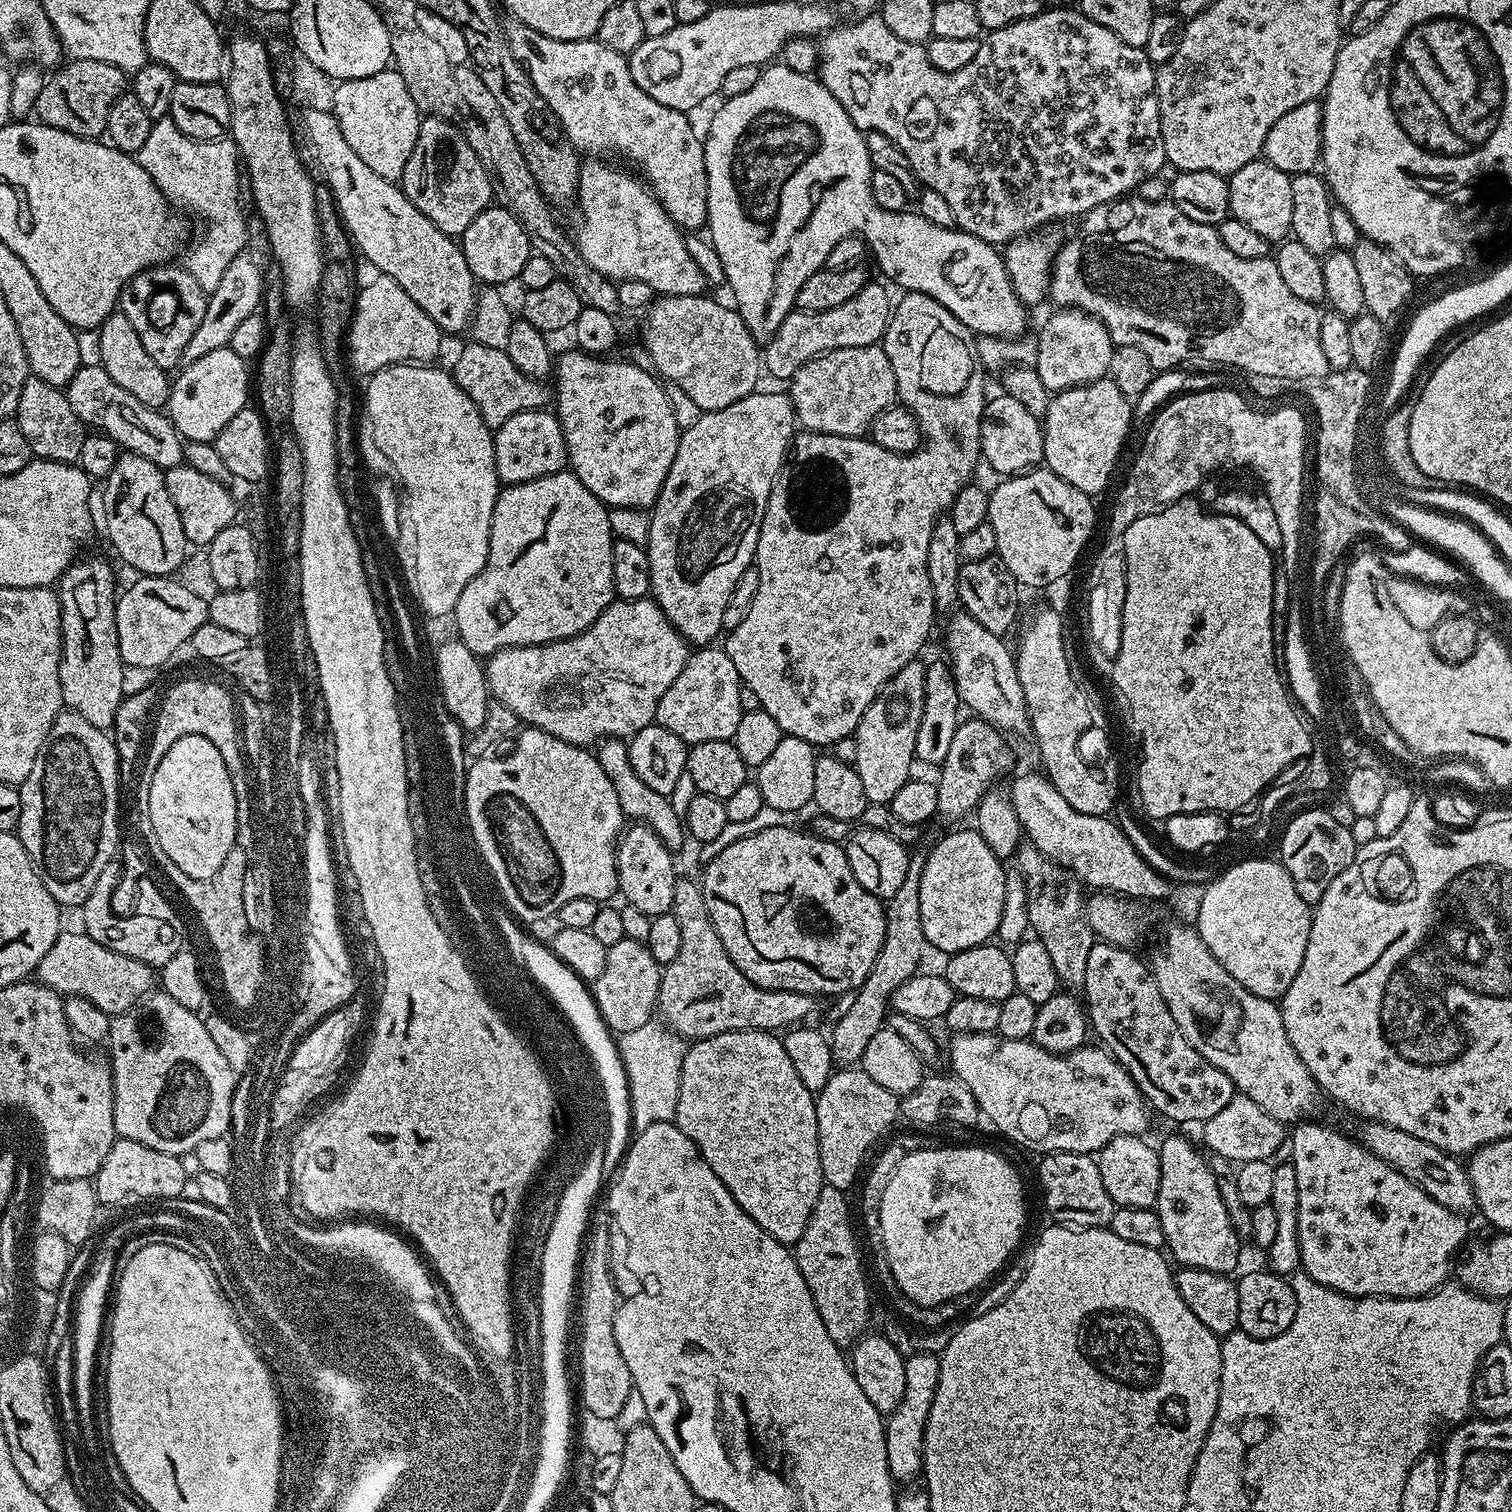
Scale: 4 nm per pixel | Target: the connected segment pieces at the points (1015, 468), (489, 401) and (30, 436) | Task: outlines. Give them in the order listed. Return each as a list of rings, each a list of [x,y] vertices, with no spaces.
[[[1007,394],[987,401],[980,419],[980,450],[983,463],[1007,478],[1035,469],[1044,459],[1044,430],[1041,421],[1022,402]]]
[[[471,342],[456,356],[456,365],[450,368],[456,384],[474,406],[478,406],[478,414],[482,414],[482,422],[490,429],[498,429],[506,418],[514,418],[514,414],[525,412],[531,408],[543,409],[550,400],[550,388],[547,383],[531,380],[510,358],[503,348],[482,346],[478,342]]]
[[[29,375],[28,381],[22,386],[22,394],[18,394],[18,410],[14,419],[22,430],[26,442],[30,442],[33,457],[62,462],[63,464],[76,464],[79,461],[82,454],[82,442],[86,435],[86,426],[78,418],[78,414],[74,414],[74,409],[70,407],[65,389],[55,388],[50,386],[50,382],[42,382],[42,378]]]

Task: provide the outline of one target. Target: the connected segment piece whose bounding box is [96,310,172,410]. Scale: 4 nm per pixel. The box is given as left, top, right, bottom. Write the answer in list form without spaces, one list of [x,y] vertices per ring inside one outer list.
[[[119,310],[111,312],[100,323],[98,335],[100,335],[96,340],[96,348],[100,351],[98,363],[106,370],[106,374],[110,374],[110,378],[114,378],[114,382],[118,382],[122,390],[138,398],[142,406],[150,406],[157,410],[167,409],[172,389],[169,373],[162,366],[158,366],[158,362],[150,358],[150,354],[146,354],[146,349],[142,347],[130,318],[126,318],[126,314]]]

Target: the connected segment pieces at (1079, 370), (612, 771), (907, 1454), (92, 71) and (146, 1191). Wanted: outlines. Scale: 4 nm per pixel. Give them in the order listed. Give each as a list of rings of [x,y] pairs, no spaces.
[[[1062,308],[1053,313],[1036,336],[1035,370],[1038,378],[1042,378],[1042,386],[1046,386],[1049,394],[1055,394],[1105,379],[1114,345],[1104,323],[1080,308]]]
[[[609,738],[597,743],[594,748],[594,755],[597,762],[606,770],[606,778],[610,778],[610,786],[614,786],[614,794],[618,794],[618,806],[622,806],[625,817],[629,821],[646,824],[658,838],[662,838],[664,845],[669,850],[677,850],[686,841],[686,829],[684,821],[674,810],[671,799],[646,786],[638,774],[634,774],[634,766],[630,766],[628,757],[628,745],[623,739]]]
[[[934,1351],[916,1352],[904,1361],[906,1366],[906,1394],[902,1394],[902,1402],[887,1417],[884,1425],[886,1438],[886,1466],[890,1466],[893,1481],[900,1486],[908,1486],[912,1480],[924,1470],[924,1439],[926,1438],[926,1422],[930,1418],[930,1406],[934,1406],[934,1394],[938,1390],[938,1374],[940,1358]]]
[[[69,59],[67,63],[45,79],[34,109],[35,119],[51,128],[66,130],[66,134],[103,137],[110,106],[126,91],[126,73],[118,66],[110,66],[110,62]]]
[[[118,1138],[110,1146],[110,1154],[106,1154],[94,1177],[96,1198],[101,1205],[109,1204],[112,1208],[128,1208],[147,1200],[168,1202],[184,1192],[184,1175],[186,1169],[181,1157],[142,1146],[142,1142]]]

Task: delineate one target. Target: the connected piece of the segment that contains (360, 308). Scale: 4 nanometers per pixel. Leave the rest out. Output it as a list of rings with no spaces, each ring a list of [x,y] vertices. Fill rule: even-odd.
[[[377,275],[354,300],[354,311],[346,328],[348,360],[356,372],[371,374],[391,364],[432,362],[440,352],[442,333],[430,314],[394,282],[394,278]]]

